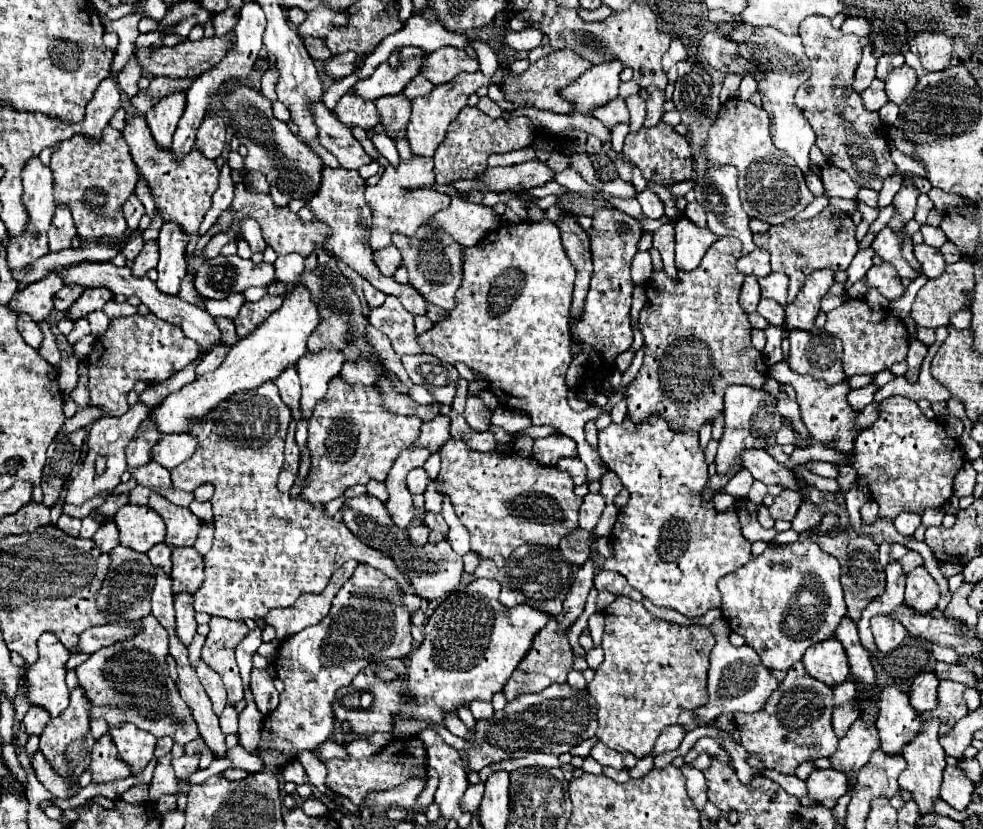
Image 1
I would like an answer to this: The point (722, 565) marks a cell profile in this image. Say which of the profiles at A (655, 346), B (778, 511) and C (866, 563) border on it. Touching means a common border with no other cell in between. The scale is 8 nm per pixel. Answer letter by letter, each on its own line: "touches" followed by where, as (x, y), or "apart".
A: touches (664, 419)
B: apart
C: apart

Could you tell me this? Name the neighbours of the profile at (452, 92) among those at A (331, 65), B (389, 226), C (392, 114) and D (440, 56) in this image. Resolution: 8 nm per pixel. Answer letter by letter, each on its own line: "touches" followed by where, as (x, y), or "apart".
A: apart
B: touches (423, 156)
C: touches (410, 115)
D: touches (457, 75)

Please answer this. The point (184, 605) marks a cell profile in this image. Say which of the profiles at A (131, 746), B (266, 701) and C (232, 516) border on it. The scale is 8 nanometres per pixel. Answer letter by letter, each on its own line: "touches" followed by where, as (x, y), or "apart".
A: apart
B: apart
C: touches (193, 603)

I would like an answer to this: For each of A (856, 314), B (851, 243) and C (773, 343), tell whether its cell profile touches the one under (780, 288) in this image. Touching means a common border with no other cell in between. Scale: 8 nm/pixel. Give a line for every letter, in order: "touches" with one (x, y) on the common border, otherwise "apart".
A: apart
B: touches (787, 283)
C: apart

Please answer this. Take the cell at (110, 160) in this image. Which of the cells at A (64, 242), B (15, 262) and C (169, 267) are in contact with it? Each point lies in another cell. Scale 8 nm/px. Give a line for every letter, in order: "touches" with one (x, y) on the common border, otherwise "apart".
A: touches (71, 215)
B: touches (52, 183)
C: apart

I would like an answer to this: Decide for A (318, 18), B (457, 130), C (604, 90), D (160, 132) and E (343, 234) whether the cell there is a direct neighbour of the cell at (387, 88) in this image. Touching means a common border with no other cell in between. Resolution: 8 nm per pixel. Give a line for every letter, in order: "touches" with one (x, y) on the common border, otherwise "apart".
A: apart
B: apart
C: apart
D: apart
E: apart

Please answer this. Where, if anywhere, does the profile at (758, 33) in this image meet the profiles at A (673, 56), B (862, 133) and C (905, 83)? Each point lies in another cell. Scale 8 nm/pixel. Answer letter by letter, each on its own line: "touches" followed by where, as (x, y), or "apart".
A: apart
B: touches (800, 85)
C: apart

